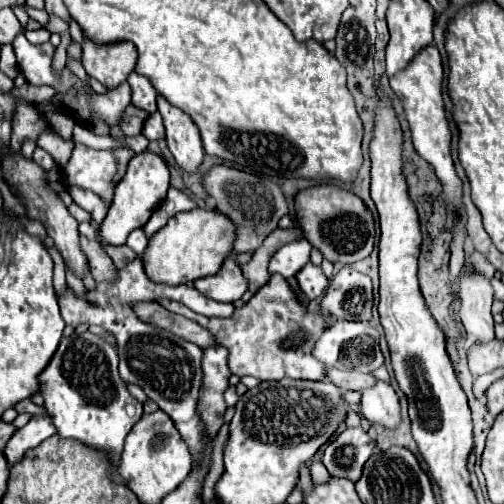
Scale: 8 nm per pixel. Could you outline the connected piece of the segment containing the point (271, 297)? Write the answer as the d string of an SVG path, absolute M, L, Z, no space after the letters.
M274 275L264 287L260 287L252 295L252 299L244 307L236 309L234 315L228 319L198 315L178 301L162 299L158 303L168 311L184 315L196 323L200 319L200 325L216 337L216 343L224 345L230 351L228 365L230 371L238 377L254 375L260 381L282 379L282 377L318 381L326 377L326 365L314 359L312 349L314 349L314 341L318 341L318 335L324 333L328 325L328 317L322 313L308 311L306 305L298 301L296 293L292 291L292 287L282 275Z

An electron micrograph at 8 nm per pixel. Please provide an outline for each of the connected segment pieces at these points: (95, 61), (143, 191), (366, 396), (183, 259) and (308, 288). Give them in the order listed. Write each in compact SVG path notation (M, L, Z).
M84 39L82 65L86 73L96 77L104 87L118 87L136 67L136 49L130 45L130 41L94 45L94 41Z
M142 151L134 155L128 163L126 175L120 179L120 183L114 189L114 199L108 209L108 215L100 223L98 229L98 243L100 245L124 245L126 237L138 229L144 227L154 209L164 201L166 191L170 187L170 171L166 161L150 151Z
M376 381L374 387L362 391L362 415L386 429L396 429L400 425L400 403L398 395L390 383Z
M194 209L170 217L168 225L148 239L148 245L140 259L142 263L146 263L146 275L152 281L180 285L218 273L220 265L224 263L224 257L232 251L232 245L234 225L230 219L226 219L226 215L212 209Z
M306 263L298 275L296 275L298 283L300 283L300 289L304 291L304 295L308 299L316 299L318 295L322 295L328 287L328 279L324 277L322 269L318 265L312 265L312 263Z

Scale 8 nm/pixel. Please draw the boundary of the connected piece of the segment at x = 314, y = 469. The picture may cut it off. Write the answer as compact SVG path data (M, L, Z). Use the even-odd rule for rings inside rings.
M314 461L314 463L310 465L310 473L312 473L312 481L318 483L318 485L320 485L320 483L326 483L326 481L330 479L326 467L324 467L320 461Z

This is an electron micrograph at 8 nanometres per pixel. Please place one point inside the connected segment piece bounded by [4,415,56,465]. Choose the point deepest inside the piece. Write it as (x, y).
(40, 427)

